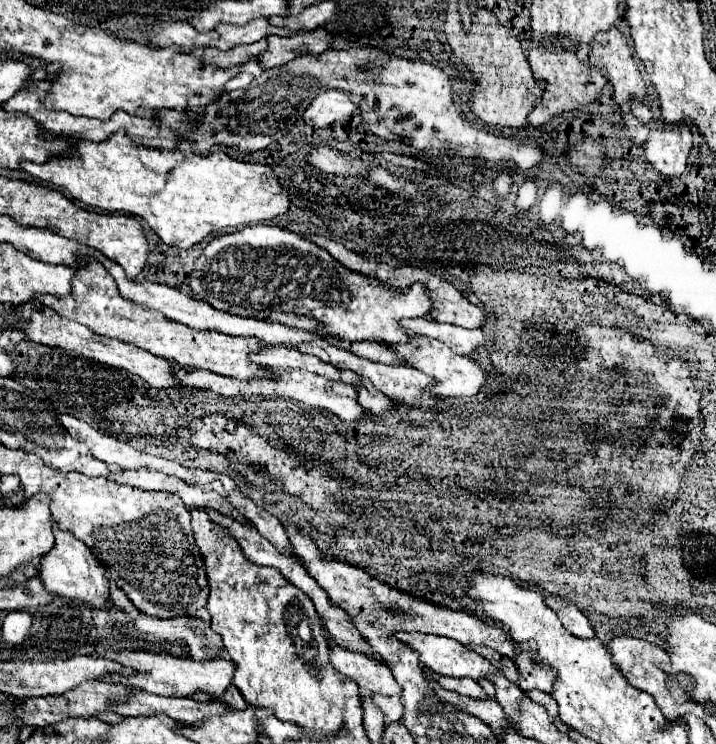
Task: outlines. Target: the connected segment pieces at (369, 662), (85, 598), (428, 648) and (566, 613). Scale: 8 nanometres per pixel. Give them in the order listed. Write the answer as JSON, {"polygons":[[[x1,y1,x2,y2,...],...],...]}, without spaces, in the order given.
{"polygons":[[[334,641,330,643,330,649,332,665,342,675,354,679,362,691,372,691,380,695,402,695,402,687,396,683,392,671,386,665,362,653,354,653,346,647,340,647]],[[54,523,54,535,56,535,56,547,50,553,46,553,40,561,40,579,44,581,44,587,56,597,86,605,90,611,108,609,110,607,108,571,100,567,92,551,82,541,72,537,68,531,60,531,56,523]],[[400,631,394,637,416,649,422,665,444,677,470,677,480,681,498,673,496,667,492,667,492,663,488,663,482,655,448,637,406,631]],[[570,603,562,605,562,607,560,607,560,621,572,635,582,637,582,639,590,639,590,637,596,635,594,629,592,629,592,623,582,613,582,609,578,609,576,605,570,605]]]}

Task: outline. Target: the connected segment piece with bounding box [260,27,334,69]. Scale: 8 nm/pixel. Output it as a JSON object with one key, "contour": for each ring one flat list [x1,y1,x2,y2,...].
{"contour":[[324,27,310,33,296,33,292,37,272,35,268,37,268,49,260,57,260,65,264,69,272,69,286,65,302,55,320,55,332,47,332,41,334,35]]}

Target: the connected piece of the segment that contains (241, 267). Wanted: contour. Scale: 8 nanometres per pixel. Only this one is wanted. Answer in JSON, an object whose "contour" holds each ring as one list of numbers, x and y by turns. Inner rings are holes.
{"contour":[[270,225,244,227,236,233,216,237,206,245,204,253,198,257,188,279,192,293,196,297,202,297,216,309,256,319,264,319,274,311,308,315,322,321,332,335,346,341,370,341,386,345,404,343,410,339,410,335,400,325,400,321,428,317,432,311,432,297,428,295,428,289,422,287,422,283,414,283,404,291,392,291,392,287,384,287,384,283,380,283,378,279,348,271,324,249,316,247,308,239,302,239,302,235]]}

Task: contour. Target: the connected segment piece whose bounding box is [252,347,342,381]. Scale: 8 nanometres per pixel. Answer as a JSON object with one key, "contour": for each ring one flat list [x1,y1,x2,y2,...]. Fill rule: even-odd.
{"contour":[[270,347,270,349,260,351,252,359,256,363,276,367,276,369,304,369,304,371,322,375,330,381,342,381,340,371,336,367,324,363,322,359,316,359,312,355,302,355,302,353,298,353,294,349,288,349,288,347]]}

